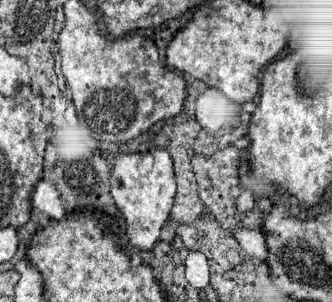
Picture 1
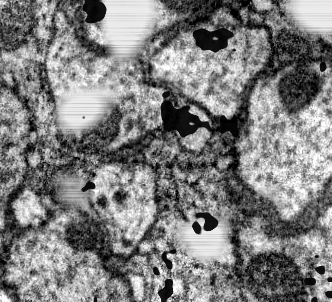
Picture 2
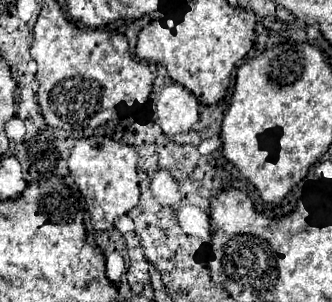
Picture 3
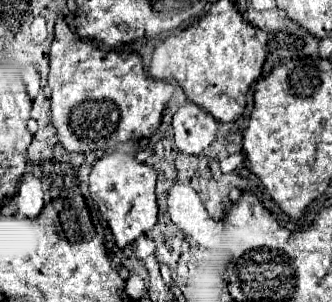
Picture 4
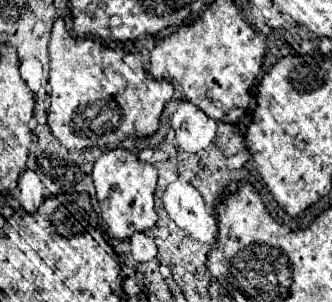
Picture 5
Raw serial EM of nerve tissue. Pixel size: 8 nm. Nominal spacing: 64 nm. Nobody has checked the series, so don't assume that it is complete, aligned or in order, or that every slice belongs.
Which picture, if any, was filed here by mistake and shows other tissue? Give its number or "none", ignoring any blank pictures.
none

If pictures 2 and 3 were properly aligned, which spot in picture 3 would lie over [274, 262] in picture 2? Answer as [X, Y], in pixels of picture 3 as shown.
[252, 246]

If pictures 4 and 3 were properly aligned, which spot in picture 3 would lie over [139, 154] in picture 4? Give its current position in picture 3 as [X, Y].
[121, 133]

